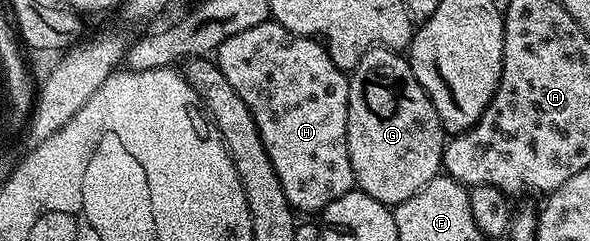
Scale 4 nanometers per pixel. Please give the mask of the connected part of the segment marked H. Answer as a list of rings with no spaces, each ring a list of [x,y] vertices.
[[[268,21],[224,41],[217,62],[229,85],[249,105],[292,209],[319,213],[353,190],[356,181],[347,148],[348,76],[333,65],[318,38],[298,35]]]

